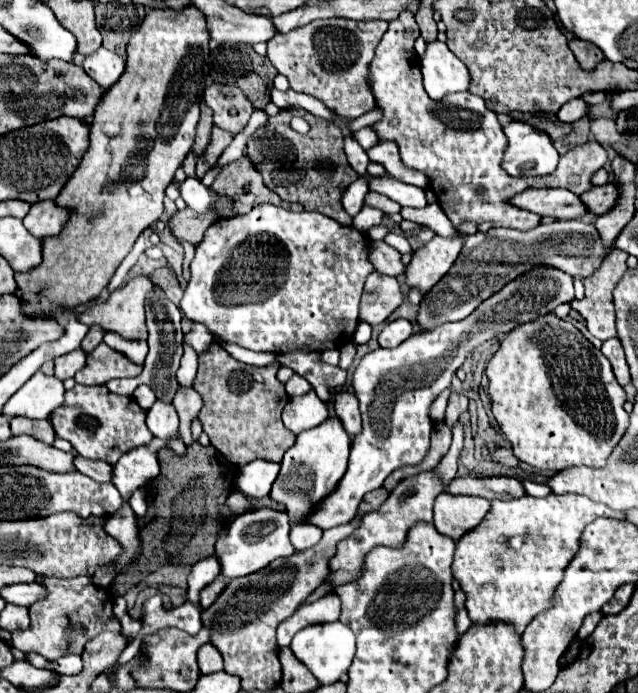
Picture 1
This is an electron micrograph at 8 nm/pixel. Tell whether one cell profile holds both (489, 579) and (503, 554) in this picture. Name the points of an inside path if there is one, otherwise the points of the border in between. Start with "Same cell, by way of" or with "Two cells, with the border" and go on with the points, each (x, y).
Same cell, by way of (486, 563)

